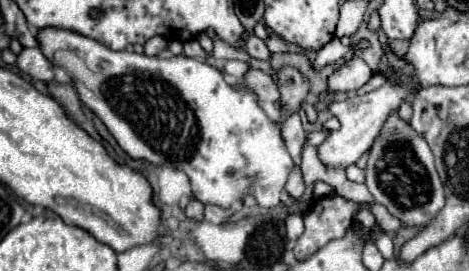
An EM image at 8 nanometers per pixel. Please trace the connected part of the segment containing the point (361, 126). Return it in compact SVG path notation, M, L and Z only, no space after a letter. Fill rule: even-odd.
M401 77L401 83L387 81L383 87L379 87L373 93L351 95L343 101L335 101L333 105L329 105L327 109L331 111L331 115L335 115L341 121L341 129L331 131L327 135L327 139L317 147L317 155L319 155L321 163L327 169L345 169L349 165L355 165L371 149L373 139L377 137L381 125L385 123L385 117L389 117L389 113L397 111L401 101L411 97L413 91L415 91L415 81L407 81L405 77Z

